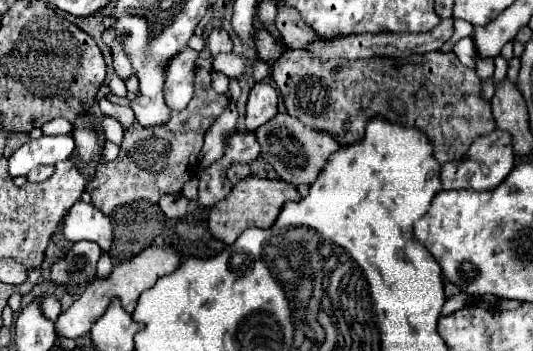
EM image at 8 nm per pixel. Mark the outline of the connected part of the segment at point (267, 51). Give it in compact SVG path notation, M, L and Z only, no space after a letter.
M260 28L256 32L256 46L258 46L258 50L256 50L258 58L262 58L262 60L276 60L280 56L280 46L272 38L272 34L266 32L264 28Z

